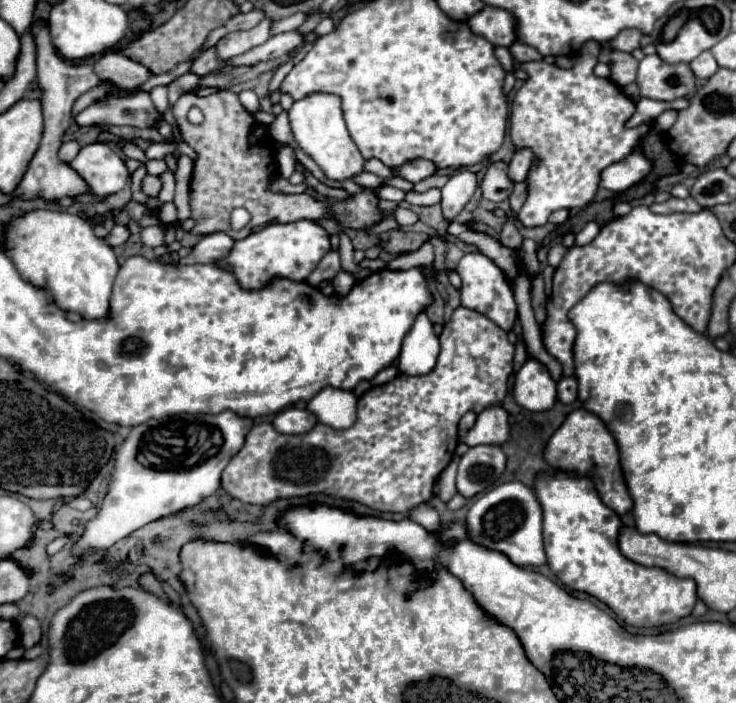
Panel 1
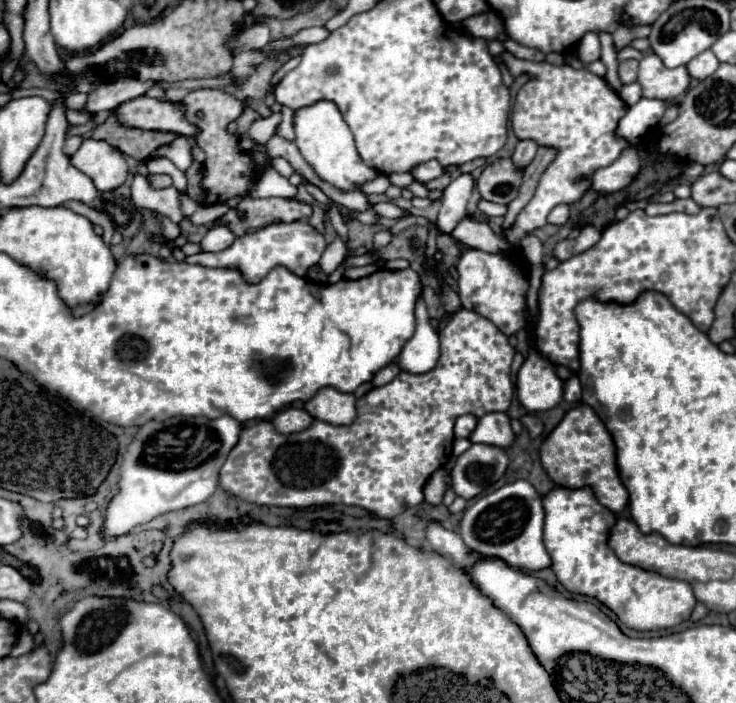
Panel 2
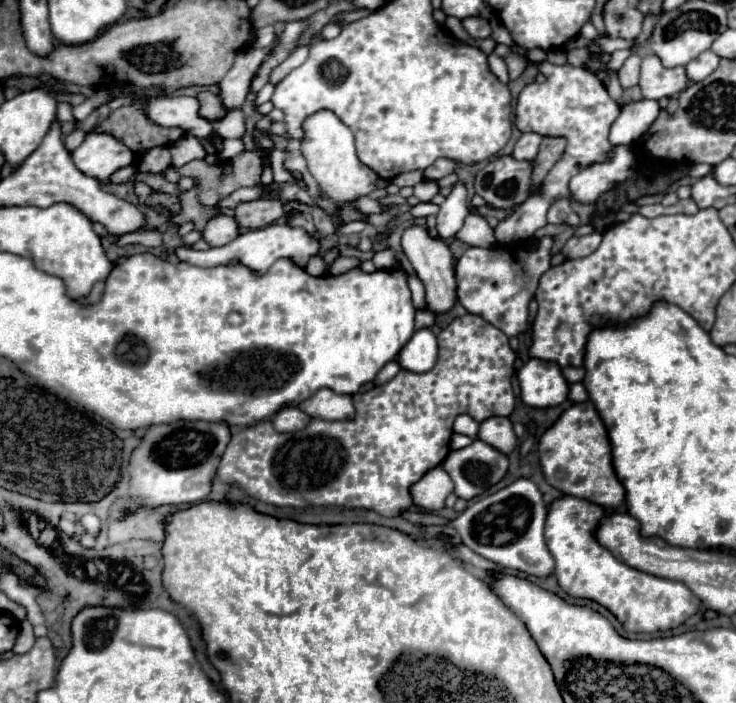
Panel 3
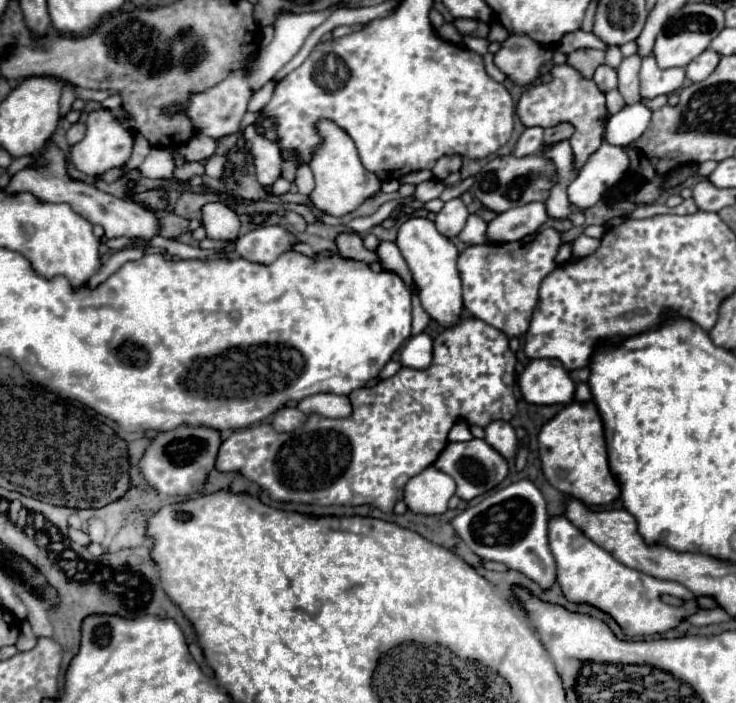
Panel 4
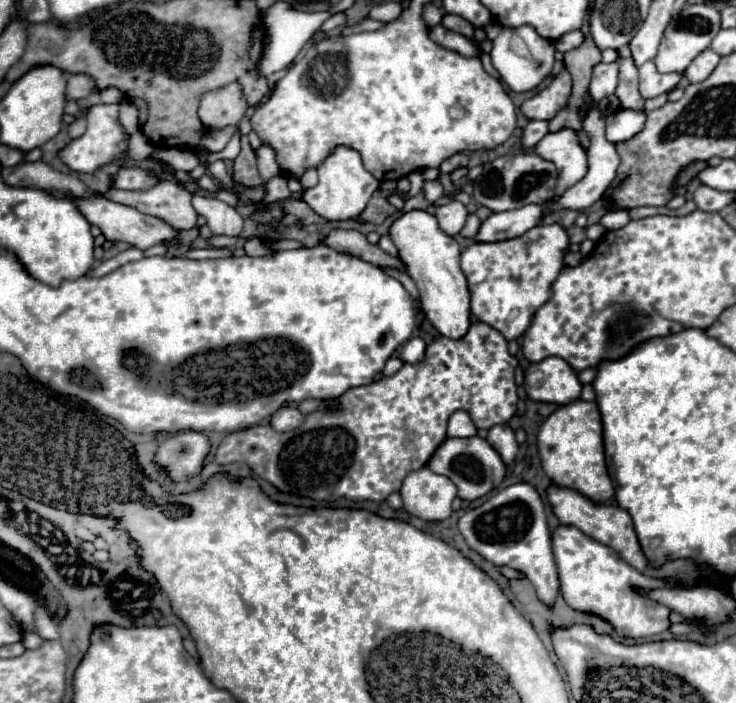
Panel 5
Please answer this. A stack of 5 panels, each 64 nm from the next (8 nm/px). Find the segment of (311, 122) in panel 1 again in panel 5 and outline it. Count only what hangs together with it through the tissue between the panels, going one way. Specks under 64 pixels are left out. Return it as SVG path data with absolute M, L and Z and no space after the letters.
M336 146L324 162L316 168L318 172L318 186L310 188L302 194L302 198L310 204L314 212L324 216L330 222L340 222L348 218L356 218L366 208L370 196L380 190L380 182L362 166L360 154L350 146Z

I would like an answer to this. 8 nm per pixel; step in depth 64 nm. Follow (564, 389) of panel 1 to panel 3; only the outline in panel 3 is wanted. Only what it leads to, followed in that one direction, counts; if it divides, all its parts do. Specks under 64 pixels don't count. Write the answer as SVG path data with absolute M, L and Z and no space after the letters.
M574 382L574 384L570 384L568 398L570 398L572 402L586 402L586 400L588 400L588 394L584 392L584 386L582 386L580 382Z

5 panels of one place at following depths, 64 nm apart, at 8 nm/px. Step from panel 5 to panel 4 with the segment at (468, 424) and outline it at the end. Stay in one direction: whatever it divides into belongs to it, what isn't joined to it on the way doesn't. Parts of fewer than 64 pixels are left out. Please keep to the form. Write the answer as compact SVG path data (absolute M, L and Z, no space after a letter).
M464 420L456 422L454 428L452 428L452 432L448 434L448 440L450 442L468 442L468 440L472 440L472 434L468 430L468 424Z

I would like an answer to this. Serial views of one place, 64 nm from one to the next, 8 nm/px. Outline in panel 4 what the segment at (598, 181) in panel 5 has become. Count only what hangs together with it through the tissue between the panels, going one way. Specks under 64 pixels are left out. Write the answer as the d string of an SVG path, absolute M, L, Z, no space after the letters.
M604 144L590 156L588 164L578 172L578 176L568 186L568 198L578 208L594 206L606 188L614 186L628 172L630 158L626 148Z

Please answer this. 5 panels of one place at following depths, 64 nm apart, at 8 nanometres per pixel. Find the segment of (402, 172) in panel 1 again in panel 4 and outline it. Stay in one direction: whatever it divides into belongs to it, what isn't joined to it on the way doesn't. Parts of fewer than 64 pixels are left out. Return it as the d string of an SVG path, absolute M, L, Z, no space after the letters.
M444 156L436 162L436 166L432 168L432 174L434 178L438 180L444 180L450 172L458 172L458 168L462 166L462 158L460 156Z

